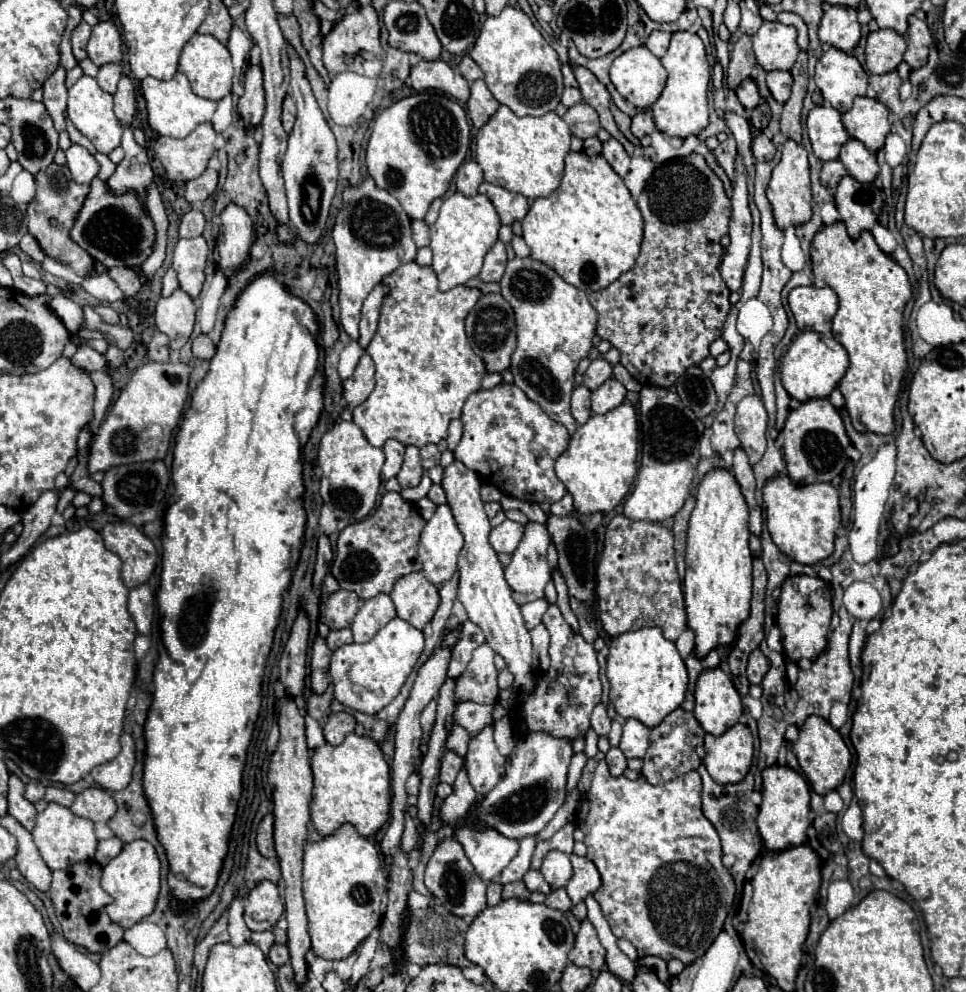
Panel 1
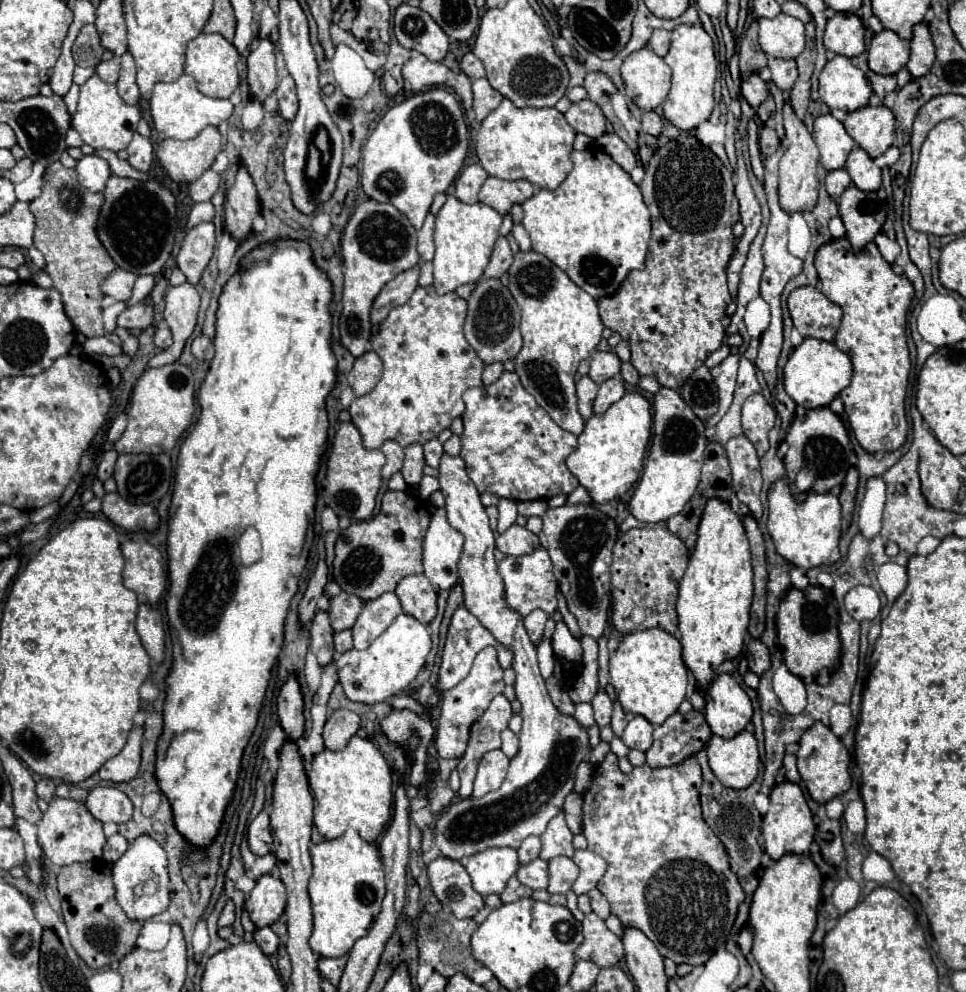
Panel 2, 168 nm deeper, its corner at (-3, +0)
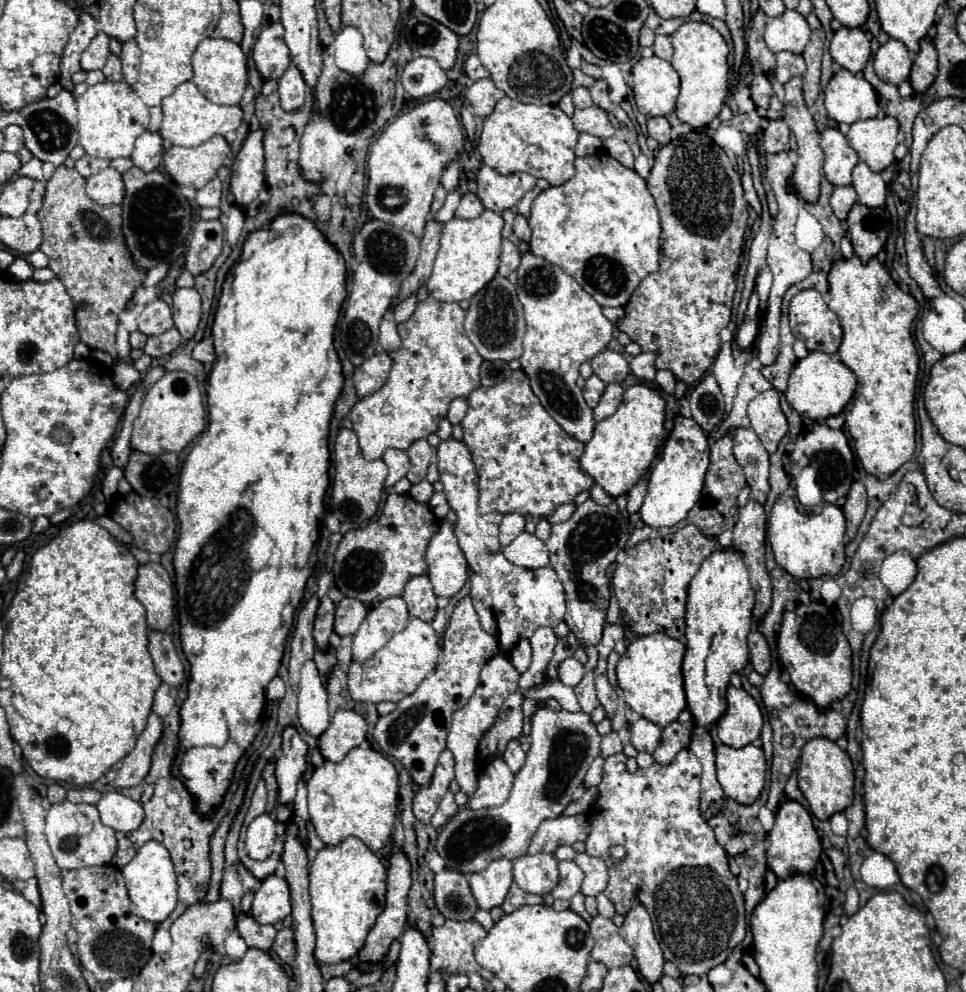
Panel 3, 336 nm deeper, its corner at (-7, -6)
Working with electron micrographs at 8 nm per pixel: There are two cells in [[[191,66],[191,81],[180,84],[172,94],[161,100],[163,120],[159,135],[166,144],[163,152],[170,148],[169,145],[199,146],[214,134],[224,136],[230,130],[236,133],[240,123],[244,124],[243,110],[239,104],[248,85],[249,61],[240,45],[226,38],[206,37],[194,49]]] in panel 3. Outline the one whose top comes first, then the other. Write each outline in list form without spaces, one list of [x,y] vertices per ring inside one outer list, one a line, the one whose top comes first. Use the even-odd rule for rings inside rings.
[[[206,37],[194,49],[191,66],[193,68],[191,82],[198,86],[200,92],[208,100],[221,105],[239,105],[241,103],[243,92],[248,85],[249,61],[239,44],[226,40],[226,38]]]
[[[186,81],[172,94],[165,96],[161,100],[161,108],[163,113],[162,125],[159,130],[159,135],[162,137],[164,144],[163,152],[168,150],[170,146],[185,146],[195,147],[208,140],[214,134],[226,134],[233,130],[238,132],[240,123],[243,125],[243,110],[240,105],[221,105],[214,104],[208,100],[198,86],[194,82]]]

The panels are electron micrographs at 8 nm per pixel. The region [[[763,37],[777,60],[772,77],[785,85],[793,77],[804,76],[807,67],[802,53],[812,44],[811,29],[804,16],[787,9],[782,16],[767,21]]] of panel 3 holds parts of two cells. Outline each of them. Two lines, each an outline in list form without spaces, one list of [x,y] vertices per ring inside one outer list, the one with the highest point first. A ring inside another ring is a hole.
[[[787,9],[782,16],[768,20],[763,37],[766,47],[768,47],[774,55],[782,51],[802,55],[807,45],[812,44],[811,29],[808,27],[808,22],[805,20],[805,17],[801,16],[796,10]]]
[[[782,51],[775,54],[775,56],[777,63],[771,76],[778,82],[785,85],[793,77],[803,77],[806,73],[807,67],[802,55]]]

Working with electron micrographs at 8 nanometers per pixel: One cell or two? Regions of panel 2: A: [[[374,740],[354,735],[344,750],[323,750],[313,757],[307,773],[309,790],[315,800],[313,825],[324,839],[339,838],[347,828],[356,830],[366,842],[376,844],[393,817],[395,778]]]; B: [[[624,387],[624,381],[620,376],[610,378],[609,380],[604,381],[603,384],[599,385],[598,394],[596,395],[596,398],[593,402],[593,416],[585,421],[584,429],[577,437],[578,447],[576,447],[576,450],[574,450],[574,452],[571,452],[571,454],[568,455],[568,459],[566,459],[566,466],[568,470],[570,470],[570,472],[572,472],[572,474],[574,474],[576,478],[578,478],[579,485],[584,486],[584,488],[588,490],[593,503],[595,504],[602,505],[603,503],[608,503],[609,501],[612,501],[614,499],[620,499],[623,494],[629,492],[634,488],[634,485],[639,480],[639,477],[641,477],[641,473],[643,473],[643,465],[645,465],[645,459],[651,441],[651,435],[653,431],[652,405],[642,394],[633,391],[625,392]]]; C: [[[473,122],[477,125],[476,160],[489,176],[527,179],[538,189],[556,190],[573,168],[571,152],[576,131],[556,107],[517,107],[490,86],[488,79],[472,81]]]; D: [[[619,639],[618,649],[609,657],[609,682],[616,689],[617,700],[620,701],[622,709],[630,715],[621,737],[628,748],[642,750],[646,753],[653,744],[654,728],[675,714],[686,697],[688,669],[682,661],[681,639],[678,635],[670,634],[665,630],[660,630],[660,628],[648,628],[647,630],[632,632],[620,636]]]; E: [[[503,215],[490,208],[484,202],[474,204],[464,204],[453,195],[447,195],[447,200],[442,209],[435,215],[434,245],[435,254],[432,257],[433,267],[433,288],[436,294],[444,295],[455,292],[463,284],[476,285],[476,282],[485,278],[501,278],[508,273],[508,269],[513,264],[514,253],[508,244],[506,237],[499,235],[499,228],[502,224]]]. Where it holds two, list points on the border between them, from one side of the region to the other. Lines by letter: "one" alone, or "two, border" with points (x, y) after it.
A: one
B: two, border (625, 392), (600, 414), (593, 414)
C: two, border (504, 97), (491, 111), (477, 125)
D: two, border (630, 716), (633, 714), (643, 715), (654, 727)
E: two, border (499, 235), (495, 239), (483, 276)

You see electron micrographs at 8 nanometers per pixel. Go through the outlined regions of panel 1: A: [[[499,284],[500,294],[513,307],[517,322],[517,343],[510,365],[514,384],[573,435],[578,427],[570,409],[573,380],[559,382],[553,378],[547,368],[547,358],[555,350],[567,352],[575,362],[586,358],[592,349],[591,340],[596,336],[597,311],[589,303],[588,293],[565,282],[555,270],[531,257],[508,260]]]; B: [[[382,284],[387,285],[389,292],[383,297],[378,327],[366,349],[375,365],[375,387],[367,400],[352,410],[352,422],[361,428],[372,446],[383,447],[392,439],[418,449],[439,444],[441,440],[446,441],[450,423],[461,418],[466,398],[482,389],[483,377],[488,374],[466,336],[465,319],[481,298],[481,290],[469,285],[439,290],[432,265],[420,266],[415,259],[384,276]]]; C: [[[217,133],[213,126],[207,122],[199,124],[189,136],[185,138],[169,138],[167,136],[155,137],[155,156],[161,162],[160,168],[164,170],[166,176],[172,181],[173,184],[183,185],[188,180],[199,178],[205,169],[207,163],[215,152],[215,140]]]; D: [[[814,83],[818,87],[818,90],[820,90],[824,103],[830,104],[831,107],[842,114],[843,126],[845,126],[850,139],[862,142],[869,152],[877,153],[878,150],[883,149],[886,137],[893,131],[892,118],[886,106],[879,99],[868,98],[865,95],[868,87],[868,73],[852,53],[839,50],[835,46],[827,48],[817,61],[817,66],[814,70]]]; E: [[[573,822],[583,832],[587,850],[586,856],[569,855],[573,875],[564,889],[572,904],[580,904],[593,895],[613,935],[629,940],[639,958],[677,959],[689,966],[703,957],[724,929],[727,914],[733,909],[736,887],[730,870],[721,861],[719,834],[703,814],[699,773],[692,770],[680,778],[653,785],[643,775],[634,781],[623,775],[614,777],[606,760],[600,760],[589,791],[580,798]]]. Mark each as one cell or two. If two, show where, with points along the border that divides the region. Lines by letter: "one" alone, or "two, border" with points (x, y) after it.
A: one
B: one
C: one
D: two, border (865, 96), (858, 95), (842, 114)
E: two, border (586, 856), (596, 868), (601, 880), (599, 887), (591, 894)

